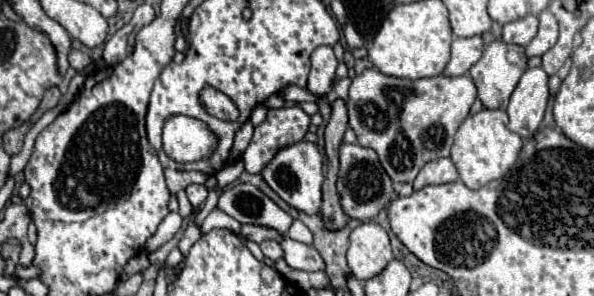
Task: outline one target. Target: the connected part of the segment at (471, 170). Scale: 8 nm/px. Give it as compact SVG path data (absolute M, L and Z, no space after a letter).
M483 109L469 115L455 133L455 143L451 147L451 161L459 171L459 179L469 189L479 189L493 179L503 177L517 161L523 139L507 129L507 113L503 109Z

